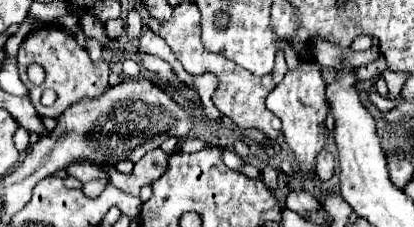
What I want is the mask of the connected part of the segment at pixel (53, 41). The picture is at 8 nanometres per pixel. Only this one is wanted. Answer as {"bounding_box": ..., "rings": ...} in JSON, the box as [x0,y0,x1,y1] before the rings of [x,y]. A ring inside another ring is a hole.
{"bounding_box":[18,24,110,118],"rings":[[[40,24],[38,30],[30,32],[22,44],[20,44],[20,62],[18,68],[22,72],[22,82],[28,88],[28,96],[34,104],[34,108],[38,110],[40,116],[52,116],[58,118],[64,114],[66,108],[70,108],[72,104],[78,104],[80,100],[94,100],[98,96],[102,96],[110,84],[108,84],[108,74],[110,74],[110,62],[106,62],[104,58],[100,58],[98,62],[94,62],[88,52],[84,48],[78,46],[78,42],[66,34],[62,28],[58,28],[56,24]],[[32,64],[40,64],[46,70],[46,80],[36,86],[30,82],[28,78],[28,66]],[[46,88],[56,90],[58,98],[54,102],[52,108],[46,108],[40,104],[40,96]]]}

